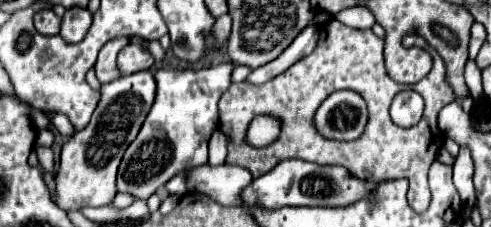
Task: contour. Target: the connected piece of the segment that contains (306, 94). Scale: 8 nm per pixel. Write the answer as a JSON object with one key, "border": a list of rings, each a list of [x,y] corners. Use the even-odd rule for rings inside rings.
{"border":[[[332,19],[320,29],[320,41],[318,47],[298,63],[294,63],[288,71],[274,77],[272,81],[264,85],[248,85],[248,83],[236,83],[230,85],[222,99],[220,99],[220,127],[230,137],[228,143],[228,159],[230,165],[240,165],[252,173],[252,177],[258,177],[260,173],[272,169],[276,161],[284,159],[304,159],[318,165],[342,165],[346,167],[354,177],[360,177],[364,181],[390,181],[390,179],[408,179],[409,190],[407,200],[409,205],[418,211],[424,211],[428,207],[430,189],[426,183],[426,173],[436,159],[436,153],[443,143],[443,135],[438,126],[438,111],[454,101],[454,93],[446,83],[444,77],[444,63],[442,57],[436,53],[434,47],[428,45],[424,37],[418,33],[404,35],[406,47],[424,47],[434,57],[434,67],[428,73],[426,79],[412,85],[414,91],[418,91],[424,97],[426,111],[422,119],[410,127],[402,129],[392,123],[390,119],[390,103],[396,93],[400,93],[398,83],[394,83],[388,73],[384,71],[384,40],[376,37],[370,29],[352,29],[342,25],[340,21]],[[338,89],[352,89],[368,105],[368,123],[364,133],[354,141],[336,141],[322,137],[314,127],[314,113],[322,105],[322,101],[338,91]],[[256,115],[274,115],[280,117],[284,123],[280,129],[280,135],[276,141],[272,141],[268,147],[256,149],[250,147],[246,141],[246,129],[248,123]]]}

